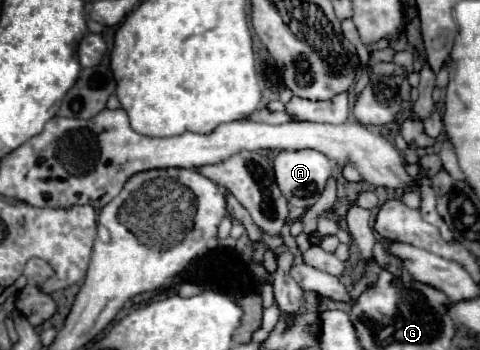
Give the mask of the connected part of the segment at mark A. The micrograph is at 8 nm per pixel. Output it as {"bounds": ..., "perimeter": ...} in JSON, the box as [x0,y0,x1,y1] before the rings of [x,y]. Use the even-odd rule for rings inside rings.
{"bounds":[274,150,334,210],"perimeter":[[[284,150],[274,158],[274,174],[276,174],[276,184],[280,186],[282,194],[286,196],[290,206],[304,208],[308,210],[310,206],[316,204],[320,194],[324,192],[324,186],[328,178],[334,172],[334,162],[326,158],[318,150]]]}

